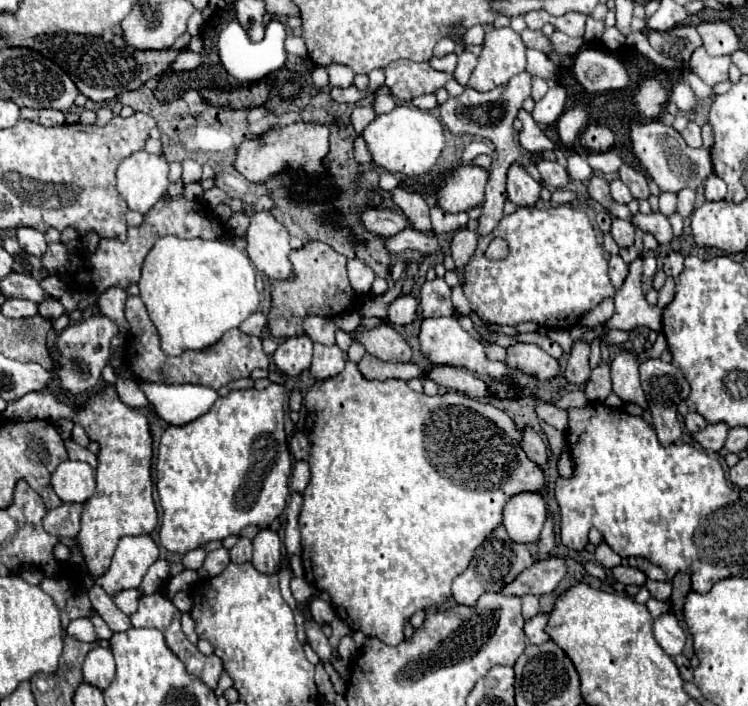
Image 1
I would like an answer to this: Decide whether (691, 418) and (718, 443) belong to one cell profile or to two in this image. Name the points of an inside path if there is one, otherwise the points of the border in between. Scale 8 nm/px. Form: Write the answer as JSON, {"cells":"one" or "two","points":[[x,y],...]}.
{"cells":"two","points":[[692,435],[694,433],[697,433],[698,431],[704,430],[709,424]]}

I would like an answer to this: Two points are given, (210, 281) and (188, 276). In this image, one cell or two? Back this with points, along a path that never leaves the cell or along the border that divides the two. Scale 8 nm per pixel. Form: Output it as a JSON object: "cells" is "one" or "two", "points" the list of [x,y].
{"cells":"one","points":[[199,278]]}

